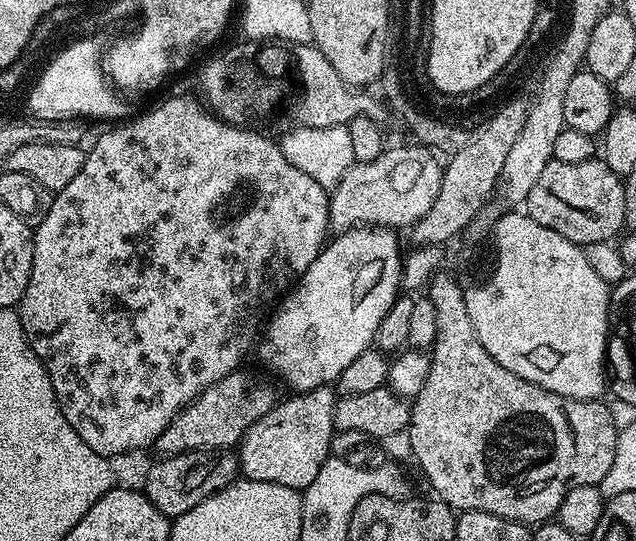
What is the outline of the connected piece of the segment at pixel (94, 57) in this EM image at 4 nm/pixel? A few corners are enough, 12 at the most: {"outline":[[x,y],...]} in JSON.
{"outline":[[102,44],[61,50],[27,105],[38,122],[119,121],[130,112],[105,76]]}

